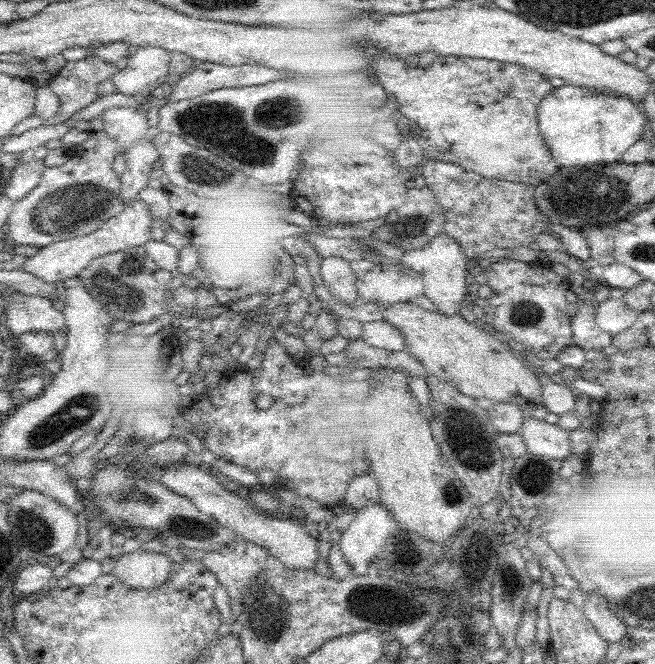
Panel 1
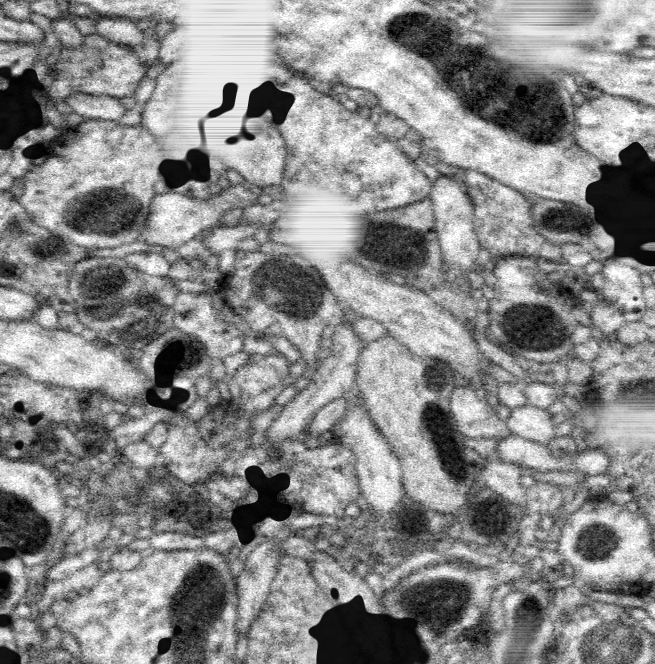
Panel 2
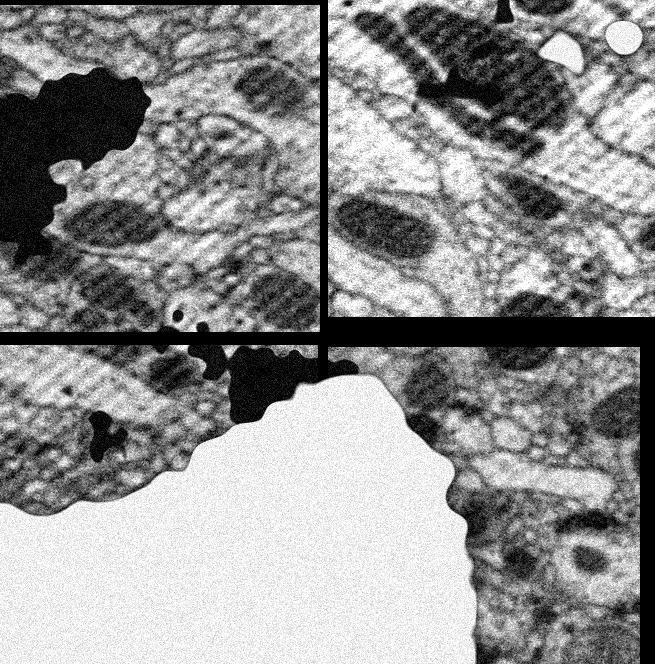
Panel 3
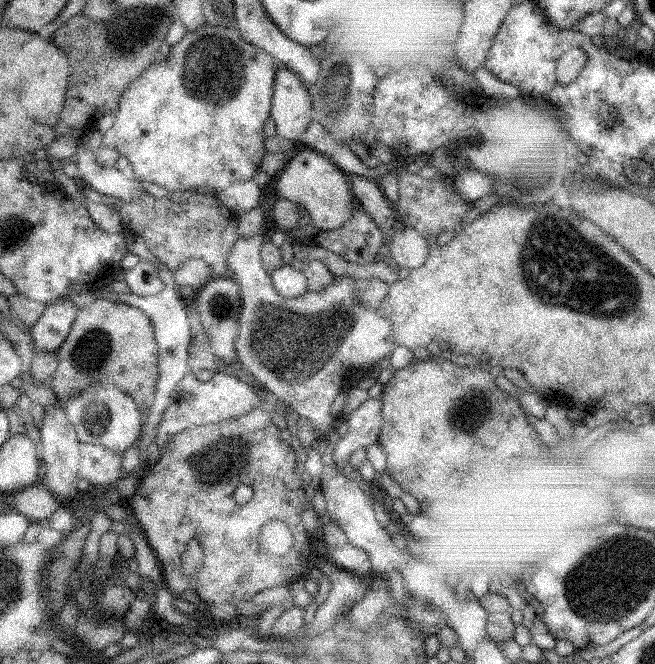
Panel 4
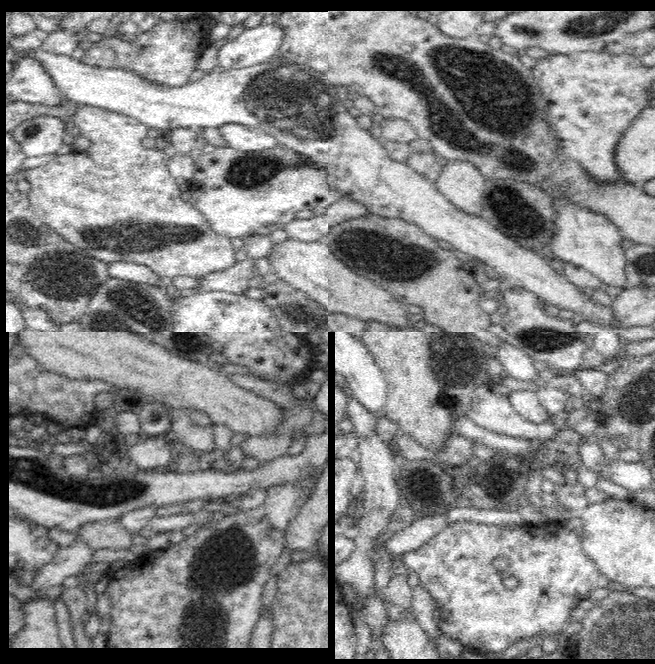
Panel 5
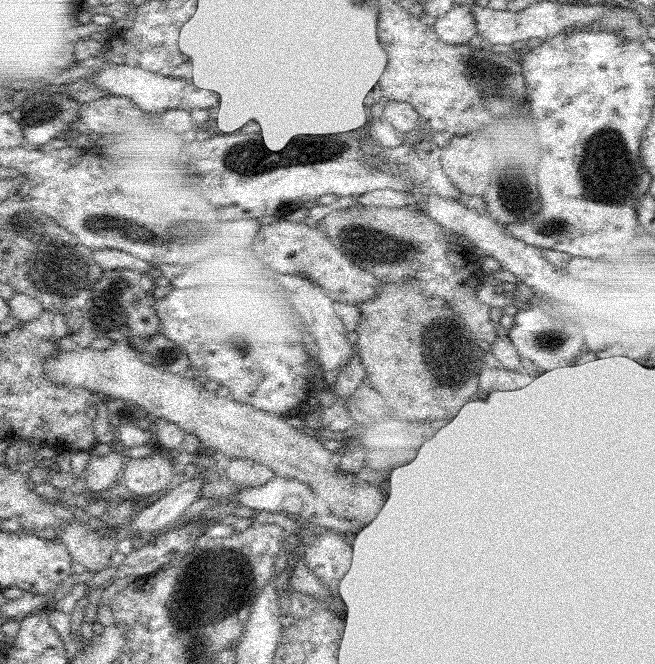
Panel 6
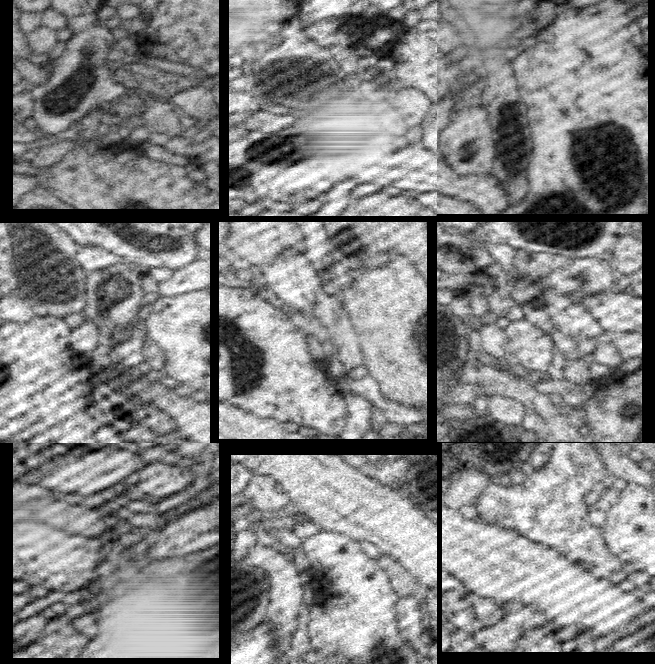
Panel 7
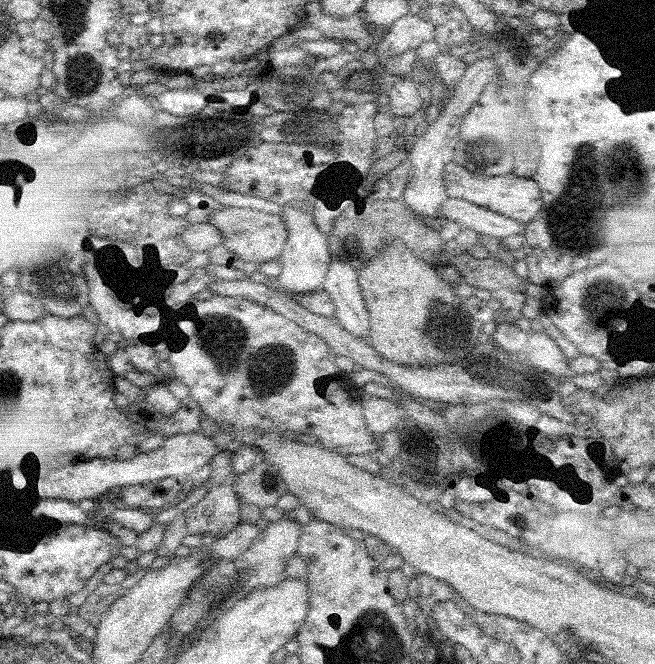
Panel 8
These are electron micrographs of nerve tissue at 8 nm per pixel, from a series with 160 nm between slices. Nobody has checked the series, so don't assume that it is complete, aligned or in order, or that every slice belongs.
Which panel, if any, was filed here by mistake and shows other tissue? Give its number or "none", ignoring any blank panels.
4

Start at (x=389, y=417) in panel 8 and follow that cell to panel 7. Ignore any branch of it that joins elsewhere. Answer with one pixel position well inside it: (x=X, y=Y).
(x=361, y=411)

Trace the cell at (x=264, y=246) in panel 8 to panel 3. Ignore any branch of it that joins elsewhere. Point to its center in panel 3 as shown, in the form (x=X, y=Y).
(x=349, y=269)

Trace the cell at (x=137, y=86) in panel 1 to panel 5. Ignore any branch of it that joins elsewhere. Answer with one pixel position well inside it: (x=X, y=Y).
(x=258, y=46)

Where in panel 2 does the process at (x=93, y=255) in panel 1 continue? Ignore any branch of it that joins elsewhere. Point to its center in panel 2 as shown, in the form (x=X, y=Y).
(x=176, y=220)

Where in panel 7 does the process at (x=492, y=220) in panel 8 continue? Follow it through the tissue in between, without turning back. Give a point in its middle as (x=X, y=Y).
(x=437, y=205)

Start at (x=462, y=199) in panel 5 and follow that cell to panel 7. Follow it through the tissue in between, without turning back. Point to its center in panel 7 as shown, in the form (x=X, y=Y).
(x=467, y=144)

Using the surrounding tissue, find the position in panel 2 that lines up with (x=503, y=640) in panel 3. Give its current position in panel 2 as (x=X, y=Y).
(x=519, y=625)

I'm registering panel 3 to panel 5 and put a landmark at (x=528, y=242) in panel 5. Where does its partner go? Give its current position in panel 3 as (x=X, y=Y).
(x=529, y=216)

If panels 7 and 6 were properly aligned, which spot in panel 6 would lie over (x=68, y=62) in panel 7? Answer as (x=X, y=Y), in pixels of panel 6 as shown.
(x=56, y=75)

